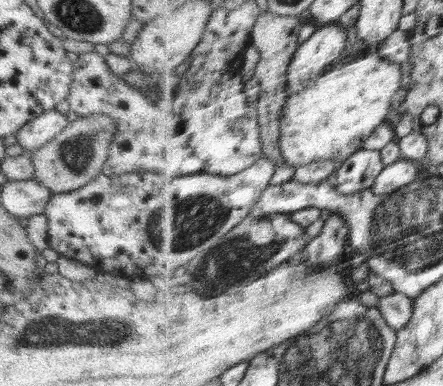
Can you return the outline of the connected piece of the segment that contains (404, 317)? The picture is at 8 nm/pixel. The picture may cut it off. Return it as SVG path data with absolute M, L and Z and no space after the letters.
M396 290L385 297L380 298L378 308L383 312L384 317L396 330L402 330L414 316L416 310L415 299L403 291Z

